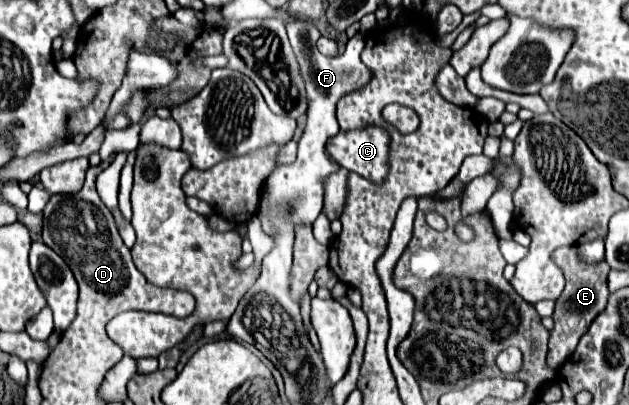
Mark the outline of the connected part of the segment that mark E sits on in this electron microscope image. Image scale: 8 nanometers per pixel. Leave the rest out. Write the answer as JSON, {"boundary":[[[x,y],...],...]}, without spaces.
{"boundary":[[[574,246],[558,248],[552,254],[552,260],[564,272],[564,278],[566,278],[564,292],[560,294],[560,298],[556,300],[556,306],[554,306],[554,314],[552,314],[554,328],[550,330],[550,340],[548,340],[548,366],[556,370],[576,350],[578,340],[588,330],[592,320],[606,308],[606,300],[608,300],[606,276],[610,272],[610,266],[606,262],[584,264],[578,258]]]}

